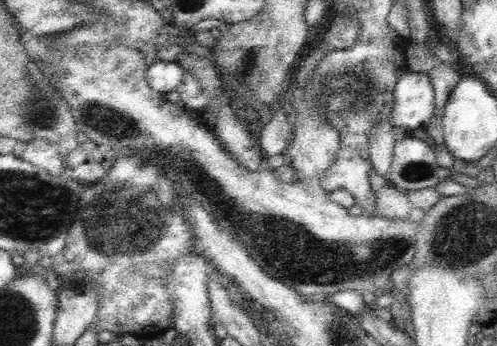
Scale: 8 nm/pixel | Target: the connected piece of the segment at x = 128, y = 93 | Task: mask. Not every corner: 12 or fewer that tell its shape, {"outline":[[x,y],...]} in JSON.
{"outline":[[21,42],[76,127],[139,155],[304,298],[383,293],[422,214],[245,169],[139,48]]}

